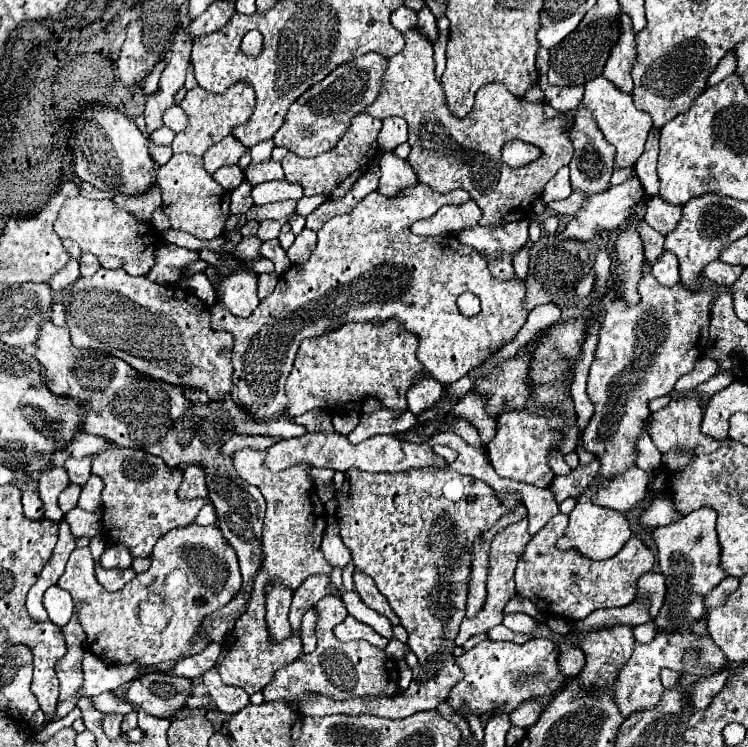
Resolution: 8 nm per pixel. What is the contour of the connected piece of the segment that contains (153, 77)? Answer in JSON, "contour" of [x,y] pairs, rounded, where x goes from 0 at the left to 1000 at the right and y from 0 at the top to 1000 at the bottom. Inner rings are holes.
{"contour":[[[211,84],[206,92],[203,92],[203,98],[195,103],[195,108],[193,108],[193,122],[206,122],[209,116],[211,116],[211,106],[214,106],[214,98],[219,95],[219,84]]]}

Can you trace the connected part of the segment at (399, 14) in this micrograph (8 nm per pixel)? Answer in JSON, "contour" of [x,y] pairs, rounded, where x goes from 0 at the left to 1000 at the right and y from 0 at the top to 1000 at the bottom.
{"contour":[[[532,9],[532,12],[524,17],[524,33],[527,33],[532,41],[553,39],[553,36],[559,33],[559,15],[551,15],[551,12],[543,12],[543,9]]]}

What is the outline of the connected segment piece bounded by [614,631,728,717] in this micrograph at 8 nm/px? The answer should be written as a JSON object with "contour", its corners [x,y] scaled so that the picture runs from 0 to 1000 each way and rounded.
{"contour":[[[877,847],[874,858],[864,861],[864,863],[856,863],[850,861],[848,866],[848,874],[842,880],[842,885],[829,896],[829,904],[826,904],[826,912],[821,917],[821,933],[824,933],[824,941],[829,944],[829,952],[834,960],[840,960],[842,954],[848,952],[861,952],[861,949],[872,949],[885,928],[888,928],[888,920],[882,914],[882,896],[885,893],[893,893],[893,896],[901,896],[901,898],[912,898],[912,874],[917,869],[936,869],[939,874],[939,882],[936,882],[936,893],[930,896],[933,904],[952,904],[955,898],[963,898],[968,896],[968,890],[973,888],[965,869],[955,863],[955,858],[947,853],[947,850],[928,850],[928,847]]]}

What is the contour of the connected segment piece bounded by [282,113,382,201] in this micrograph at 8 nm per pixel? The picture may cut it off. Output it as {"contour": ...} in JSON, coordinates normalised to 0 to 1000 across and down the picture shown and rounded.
{"contour":[[[484,151],[471,159],[468,173],[463,175],[463,181],[455,186],[455,191],[444,202],[430,205],[417,213],[406,213],[393,205],[385,205],[377,213],[377,226],[380,226],[382,242],[404,248],[406,261],[433,261],[439,269],[457,266],[471,253],[471,245],[476,245],[476,240],[481,240],[481,234],[487,234],[492,229],[495,207],[505,205],[503,183],[505,183],[508,173],[511,173],[508,159],[500,159],[489,151]]]}

